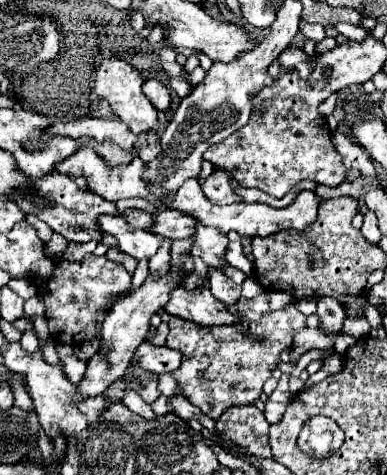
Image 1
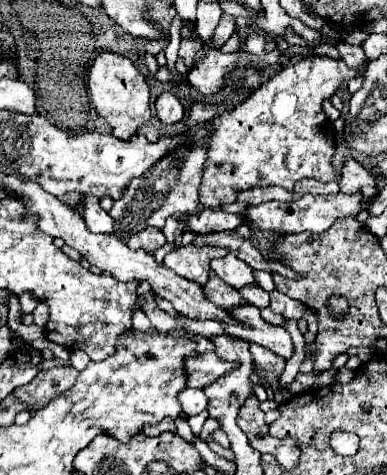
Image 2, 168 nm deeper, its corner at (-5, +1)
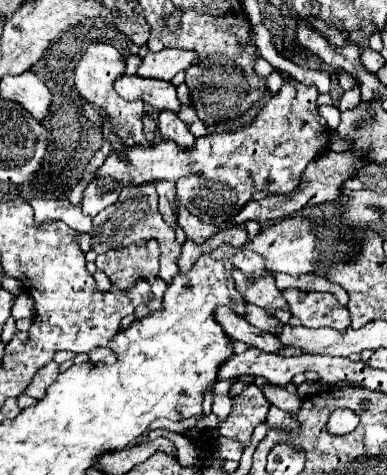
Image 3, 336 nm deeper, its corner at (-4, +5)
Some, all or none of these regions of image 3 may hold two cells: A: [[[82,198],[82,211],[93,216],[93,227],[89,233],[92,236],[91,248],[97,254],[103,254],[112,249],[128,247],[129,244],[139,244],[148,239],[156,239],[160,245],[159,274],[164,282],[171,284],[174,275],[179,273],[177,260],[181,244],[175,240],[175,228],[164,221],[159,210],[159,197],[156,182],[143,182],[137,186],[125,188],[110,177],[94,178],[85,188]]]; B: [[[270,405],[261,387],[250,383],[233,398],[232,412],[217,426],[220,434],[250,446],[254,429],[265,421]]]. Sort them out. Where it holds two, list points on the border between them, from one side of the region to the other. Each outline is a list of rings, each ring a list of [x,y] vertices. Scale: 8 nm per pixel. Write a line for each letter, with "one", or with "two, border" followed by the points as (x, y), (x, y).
A: two, border (123, 187), (113, 203), (93, 216)
B: one

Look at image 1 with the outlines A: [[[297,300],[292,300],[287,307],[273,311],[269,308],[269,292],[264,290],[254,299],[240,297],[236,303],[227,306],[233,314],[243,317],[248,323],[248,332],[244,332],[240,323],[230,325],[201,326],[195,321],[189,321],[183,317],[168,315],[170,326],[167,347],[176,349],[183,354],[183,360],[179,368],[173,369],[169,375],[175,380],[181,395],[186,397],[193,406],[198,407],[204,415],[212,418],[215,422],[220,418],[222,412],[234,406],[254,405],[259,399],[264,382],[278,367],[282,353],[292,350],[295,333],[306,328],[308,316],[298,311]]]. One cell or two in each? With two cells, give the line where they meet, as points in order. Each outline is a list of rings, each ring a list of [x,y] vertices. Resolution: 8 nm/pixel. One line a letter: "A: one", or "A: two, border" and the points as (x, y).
A: one

